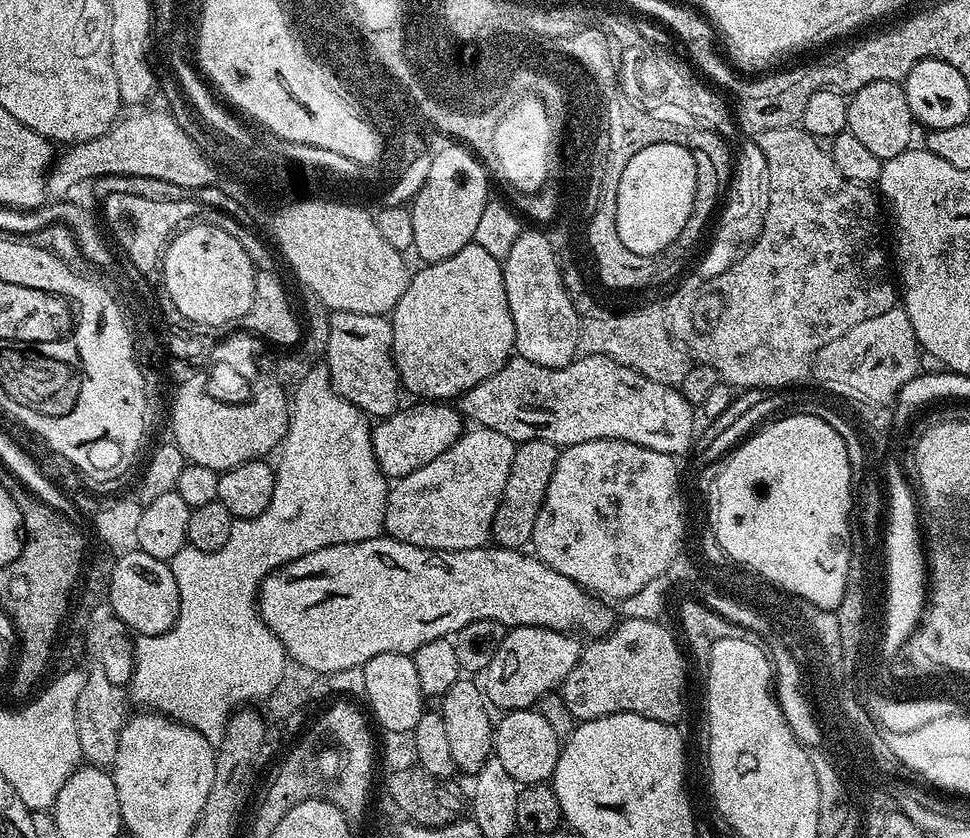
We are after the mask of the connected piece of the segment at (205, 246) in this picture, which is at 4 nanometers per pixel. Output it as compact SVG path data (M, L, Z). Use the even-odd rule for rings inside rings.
M188 224L167 241L162 253L163 291L192 325L204 328L222 322L235 325L248 313L254 302L257 271L250 254L218 226Z

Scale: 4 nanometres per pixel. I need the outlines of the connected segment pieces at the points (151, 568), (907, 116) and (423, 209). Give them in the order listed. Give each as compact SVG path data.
M139 550L128 552L113 566L113 574L109 582L108 603L111 604L112 615L118 617L136 636L161 636L174 626L178 618L180 609L178 582L174 582L172 569L165 561L150 558L150 554Z
M897 81L870 82L870 86L862 86L862 90L851 93L847 131L860 139L873 152L874 158L883 162L908 151L914 144L912 128L914 121L910 102L906 102L903 87Z
M444 146L440 153L432 158L432 165L420 191L411 201L410 207L414 218L415 255L421 256L421 261L437 264L462 250L474 241L474 230L478 230L478 221L482 210L486 210L490 193L488 193L488 176L483 164L476 159L469 149L463 146Z

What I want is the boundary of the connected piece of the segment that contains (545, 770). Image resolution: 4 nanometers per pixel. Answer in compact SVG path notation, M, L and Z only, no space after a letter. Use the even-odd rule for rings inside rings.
M535 707L514 708L494 724L494 756L520 786L551 781L558 766L562 741Z

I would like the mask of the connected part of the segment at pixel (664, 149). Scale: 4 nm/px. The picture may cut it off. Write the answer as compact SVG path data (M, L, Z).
M656 144L638 151L622 170L618 183L617 196L617 230L622 246L635 256L660 256L674 238L681 234L686 220L694 206L695 192L695 158L691 148L680 144Z

